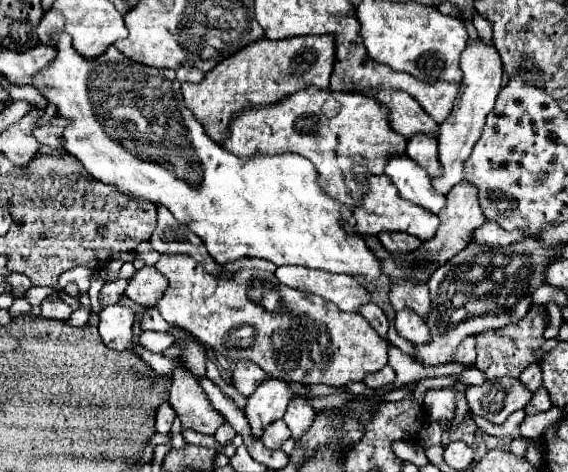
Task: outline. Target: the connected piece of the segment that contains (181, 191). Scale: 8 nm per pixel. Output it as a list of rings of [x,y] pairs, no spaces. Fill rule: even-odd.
[[[58,31],[58,35],[54,35],[54,49],[56,49],[56,57],[54,61],[50,61],[46,65],[46,69],[42,69],[38,75],[34,75],[34,87],[42,93],[42,97],[56,105],[56,117],[62,117],[66,121],[70,121],[60,137],[62,145],[66,147],[66,151],[70,155],[74,155],[82,165],[84,169],[98,181],[106,183],[106,185],[112,185],[116,189],[120,189],[124,195],[130,195],[132,199],[140,199],[140,201],[150,201],[150,203],[156,203],[156,205],[164,205],[166,209],[170,209],[170,213],[176,217],[178,223],[186,225],[192,233],[196,233],[208,253],[212,255],[212,259],[220,265],[228,263],[228,261],[234,261],[234,259],[240,259],[240,257],[262,257],[262,259],[268,259],[272,261],[274,265],[302,265],[302,267],[310,267],[310,269],[324,269],[324,271],[330,271],[330,273],[346,273],[346,275],[364,275],[366,279],[370,281],[376,281],[376,277],[380,275],[380,263],[378,259],[368,251],[368,247],[364,245],[364,239],[356,233],[354,235],[354,217],[352,217],[352,211],[342,205],[340,201],[332,199],[318,183],[318,171],[316,167],[308,161],[308,159],[302,159],[302,155],[298,153],[280,153],[280,155],[266,155],[266,153],[252,153],[250,157],[238,157],[230,151],[226,151],[224,147],[220,147],[218,143],[214,143],[202,123],[198,123],[198,119],[194,117],[194,113],[184,105],[184,97],[182,97],[182,91],[180,91],[180,81],[176,79],[176,71],[174,69],[158,69],[158,67],[148,67],[148,65],[142,65],[142,63],[136,63],[132,59],[128,59],[124,53],[120,53],[114,45],[110,45],[100,57],[94,57],[94,59],[86,59],[82,57],[74,47],[72,47],[72,39],[68,33],[62,33]],[[192,173],[198,173],[202,179],[198,185],[192,185],[188,181],[188,177]]]

